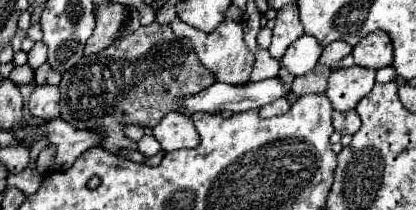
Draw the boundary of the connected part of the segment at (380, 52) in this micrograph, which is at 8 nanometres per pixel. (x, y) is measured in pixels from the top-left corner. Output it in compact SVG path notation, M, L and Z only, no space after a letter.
M371 32L359 44L353 46L353 58L357 66L367 68L383 68L393 62L393 46L387 32Z

